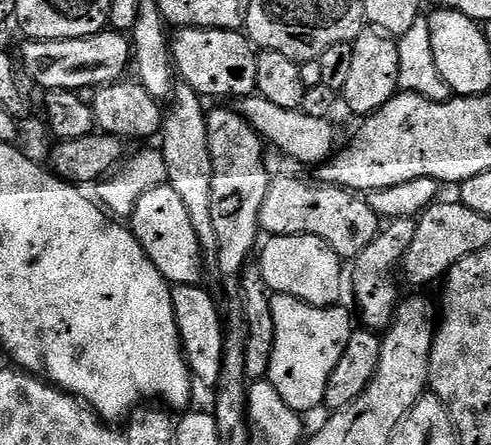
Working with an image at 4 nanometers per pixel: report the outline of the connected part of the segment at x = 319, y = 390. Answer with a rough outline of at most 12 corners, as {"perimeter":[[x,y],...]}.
{"perimeter":[[284,293],[267,377],[293,411],[323,405],[353,332],[342,304]]}

